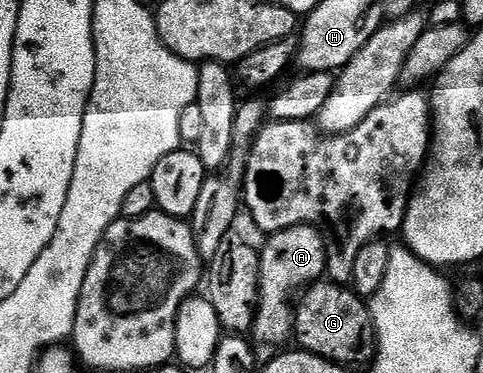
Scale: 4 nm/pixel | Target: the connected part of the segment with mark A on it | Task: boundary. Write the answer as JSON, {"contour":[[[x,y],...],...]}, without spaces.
{"contour":[[[308,223],[273,232],[267,239],[270,240],[260,247],[258,256],[258,308],[254,310],[254,323],[248,335],[255,344],[267,343],[274,347],[286,338],[291,338],[295,309],[292,300],[303,289],[319,282],[327,274],[328,260],[326,241],[321,231]]]}

